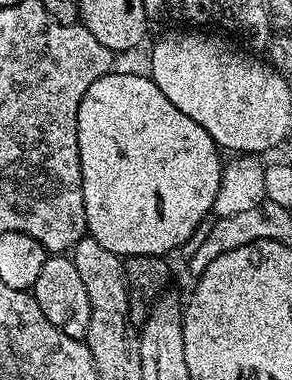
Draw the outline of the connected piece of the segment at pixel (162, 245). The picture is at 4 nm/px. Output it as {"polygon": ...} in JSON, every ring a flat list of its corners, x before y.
{"polygon":[[110,72,104,74,99,80,95,80,95,84,91,84,91,88,87,88,87,92,83,92,83,100,79,100,77,147,79,148,79,164,83,172,83,208,85,209,87,234,99,244,103,244,103,248,107,248,107,252,115,252,125,258,151,256,152,254,169,256,172,250,179,249,197,229,199,229,198,231,202,229,201,221,205,217,210,217,221,183,223,154,217,143,213,141,212,136,202,126,195,124,195,120,191,120,191,116,183,116,183,112,179,112,179,108,175,108,175,104,171,104,171,100,167,100,167,96,163,96,163,92,159,92,159,88,153,83,153,79,148,73,117,73]]}

